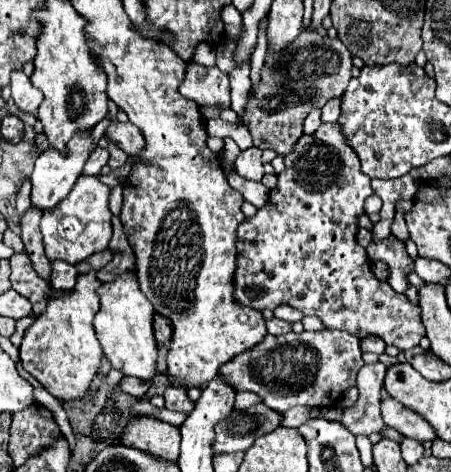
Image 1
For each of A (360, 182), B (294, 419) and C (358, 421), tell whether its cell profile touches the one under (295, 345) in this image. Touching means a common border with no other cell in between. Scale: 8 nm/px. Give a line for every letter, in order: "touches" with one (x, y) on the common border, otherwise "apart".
A: touches (344, 331)
B: touches (304, 405)
C: touches (356, 374)

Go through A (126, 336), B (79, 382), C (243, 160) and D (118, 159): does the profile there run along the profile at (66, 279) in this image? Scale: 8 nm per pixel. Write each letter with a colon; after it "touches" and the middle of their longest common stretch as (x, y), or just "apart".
A: apart
B: touches (74, 284)
C: apart
D: apart

